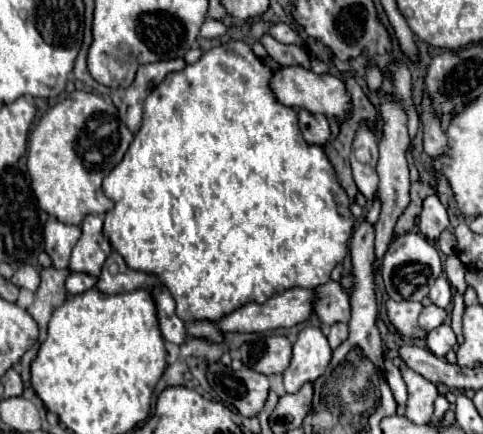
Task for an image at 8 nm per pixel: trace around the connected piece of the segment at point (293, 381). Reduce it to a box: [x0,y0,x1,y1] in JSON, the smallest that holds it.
[284,326,332,392]

